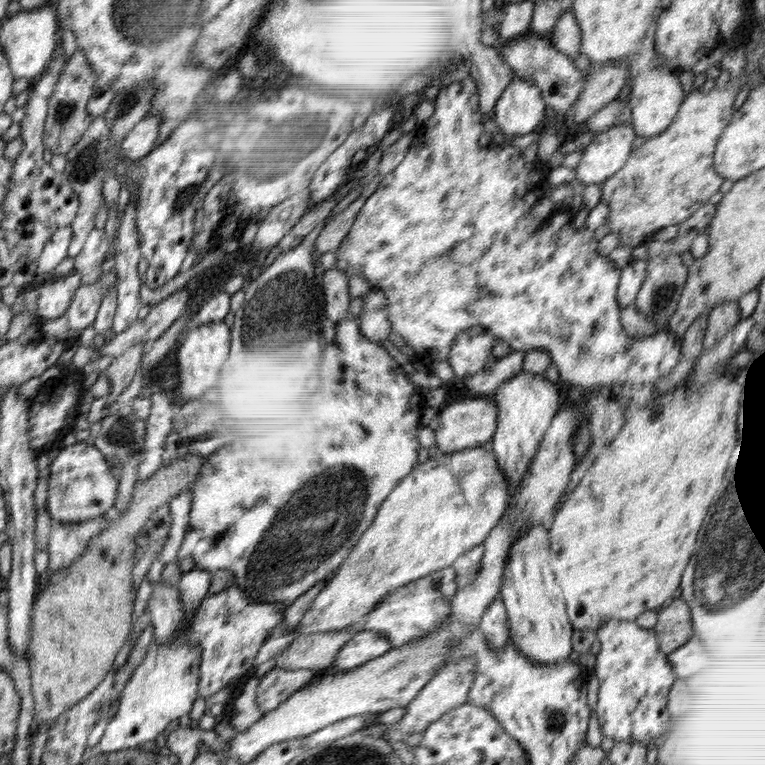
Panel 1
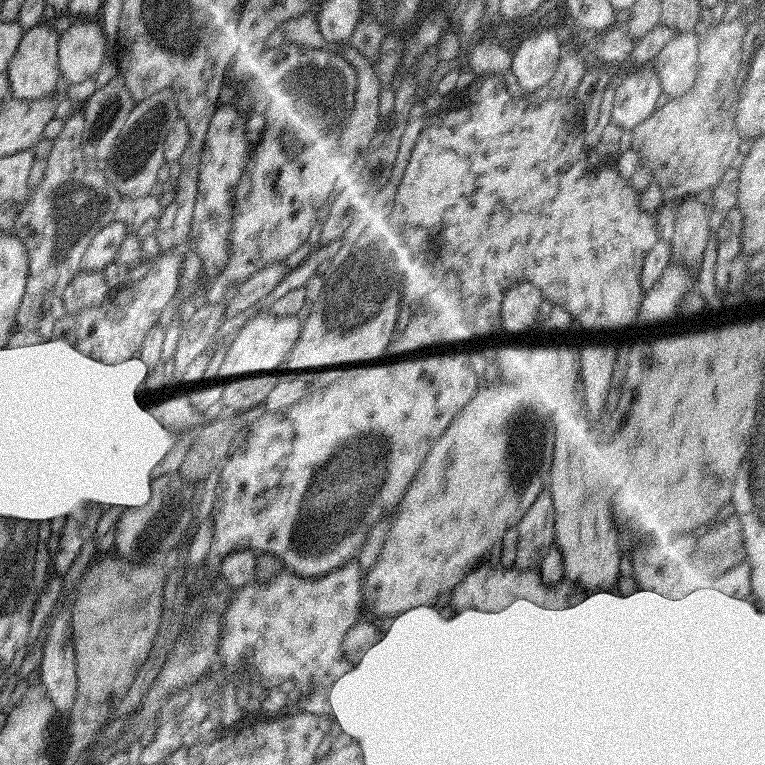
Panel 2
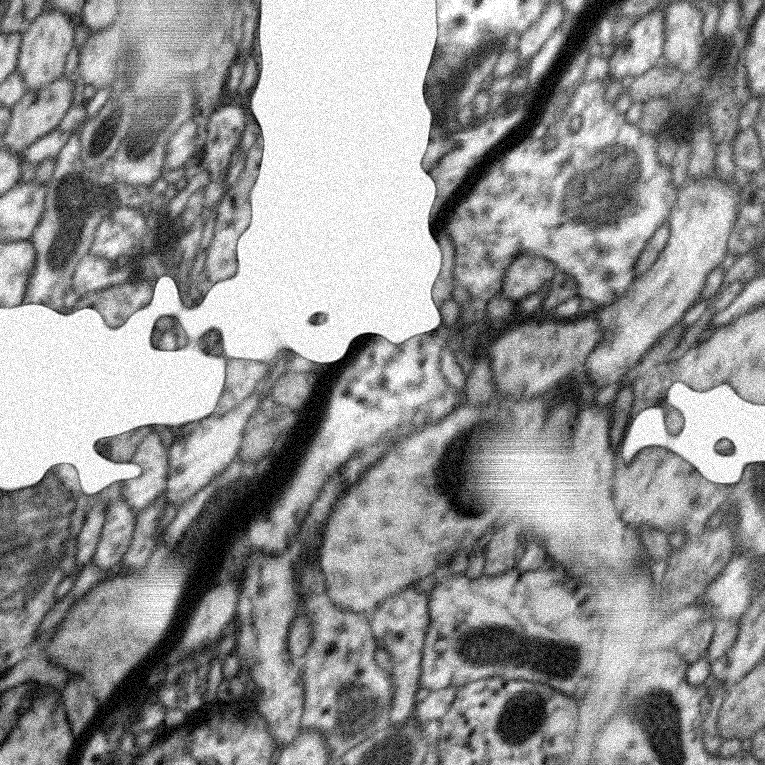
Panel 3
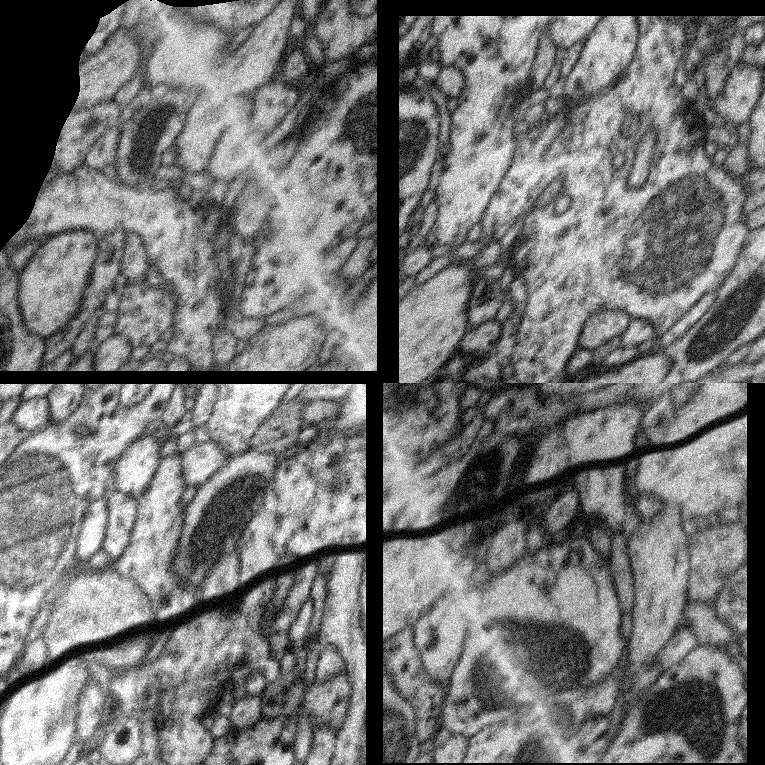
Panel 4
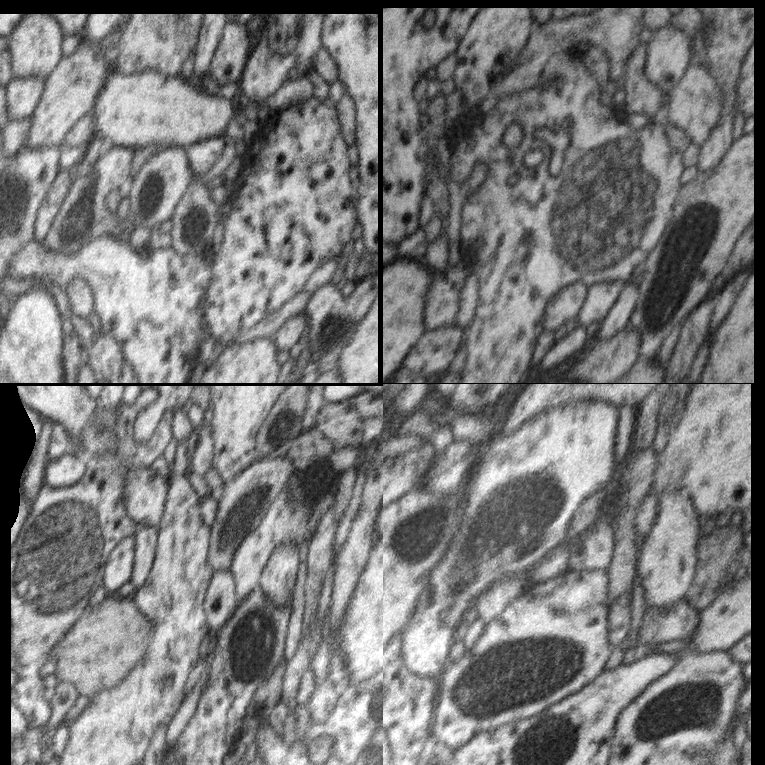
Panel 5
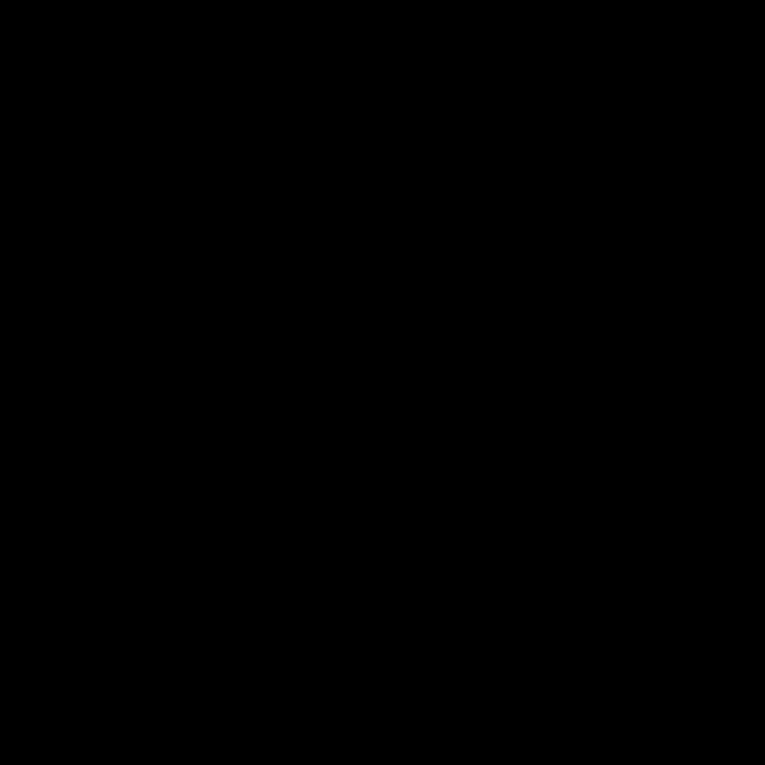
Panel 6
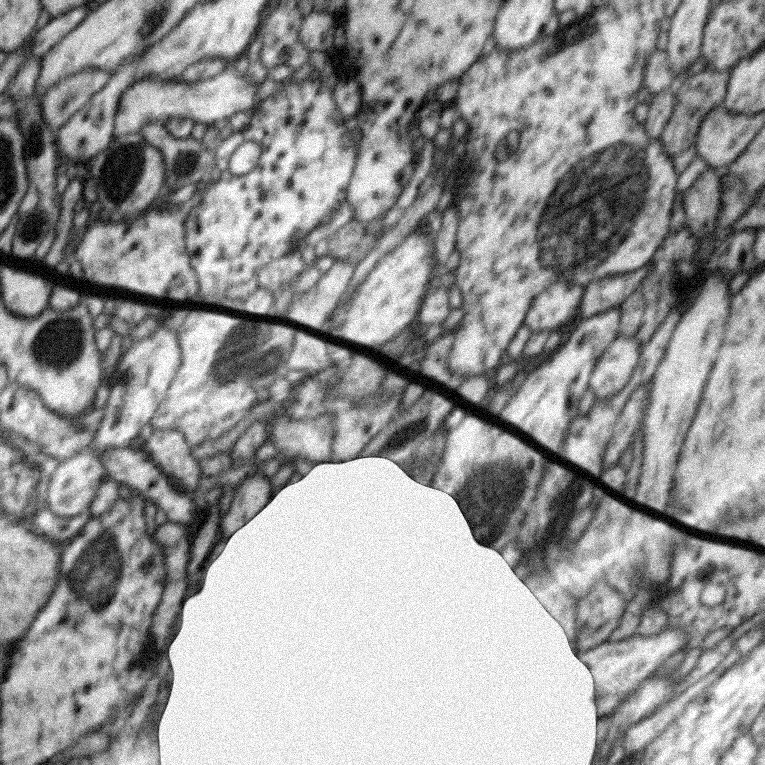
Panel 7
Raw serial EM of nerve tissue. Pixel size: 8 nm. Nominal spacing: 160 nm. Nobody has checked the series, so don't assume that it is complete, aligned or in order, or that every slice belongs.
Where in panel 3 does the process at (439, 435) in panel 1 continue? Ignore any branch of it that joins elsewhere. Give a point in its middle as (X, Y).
(548, 351)

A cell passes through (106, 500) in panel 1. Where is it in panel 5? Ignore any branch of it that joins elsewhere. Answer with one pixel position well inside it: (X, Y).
(146, 498)

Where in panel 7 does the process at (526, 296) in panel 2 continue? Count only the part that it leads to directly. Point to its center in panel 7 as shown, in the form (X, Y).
(557, 305)

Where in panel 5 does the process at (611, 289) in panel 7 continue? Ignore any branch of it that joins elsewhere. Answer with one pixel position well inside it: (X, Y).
(600, 300)

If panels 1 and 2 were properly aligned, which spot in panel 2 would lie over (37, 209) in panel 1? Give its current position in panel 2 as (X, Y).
(75, 212)

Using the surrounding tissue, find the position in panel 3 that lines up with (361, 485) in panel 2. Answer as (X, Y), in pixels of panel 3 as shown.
(329, 450)

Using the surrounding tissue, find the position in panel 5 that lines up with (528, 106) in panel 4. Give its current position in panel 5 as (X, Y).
(422, 100)

